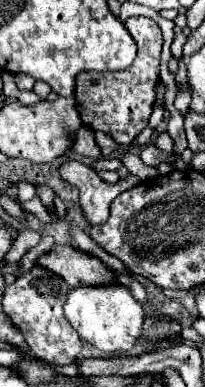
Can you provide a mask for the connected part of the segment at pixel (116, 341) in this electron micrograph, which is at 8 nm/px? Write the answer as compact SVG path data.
M124 285L108 287L76 287L70 291L64 305L64 315L78 331L80 339L86 339L104 353L124 353L136 345L142 335L144 311L132 293Z

